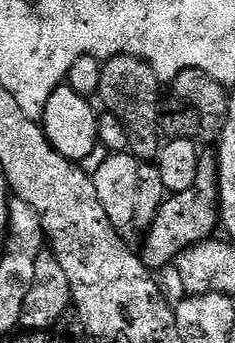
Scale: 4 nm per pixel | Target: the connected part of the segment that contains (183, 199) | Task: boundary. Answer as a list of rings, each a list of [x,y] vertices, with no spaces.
[[[203,151],[198,158],[196,182],[192,182],[188,190],[167,195],[164,206],[160,206],[152,226],[145,233],[146,245],[140,248],[142,261],[151,270],[165,264],[173,265],[181,252],[211,239],[219,228],[218,157],[213,151]]]

